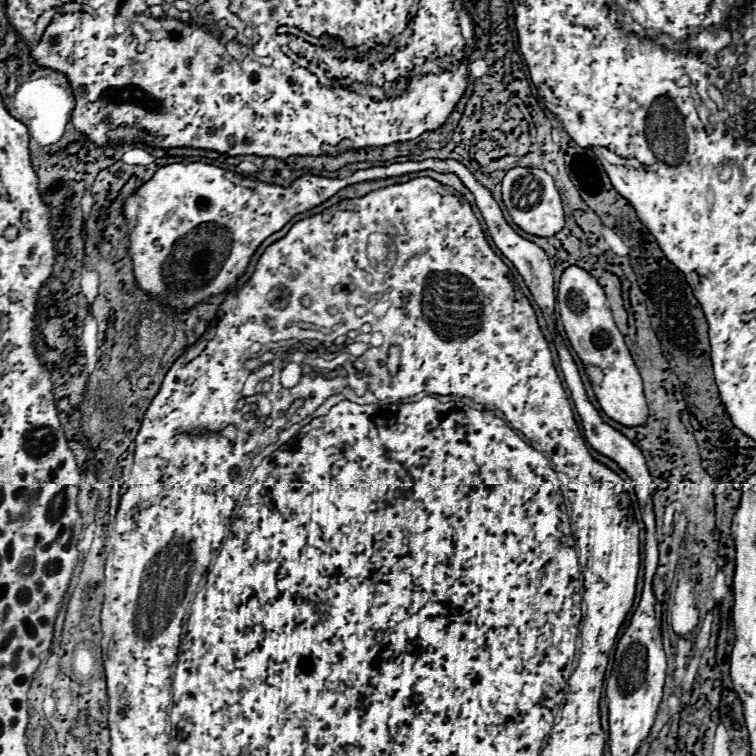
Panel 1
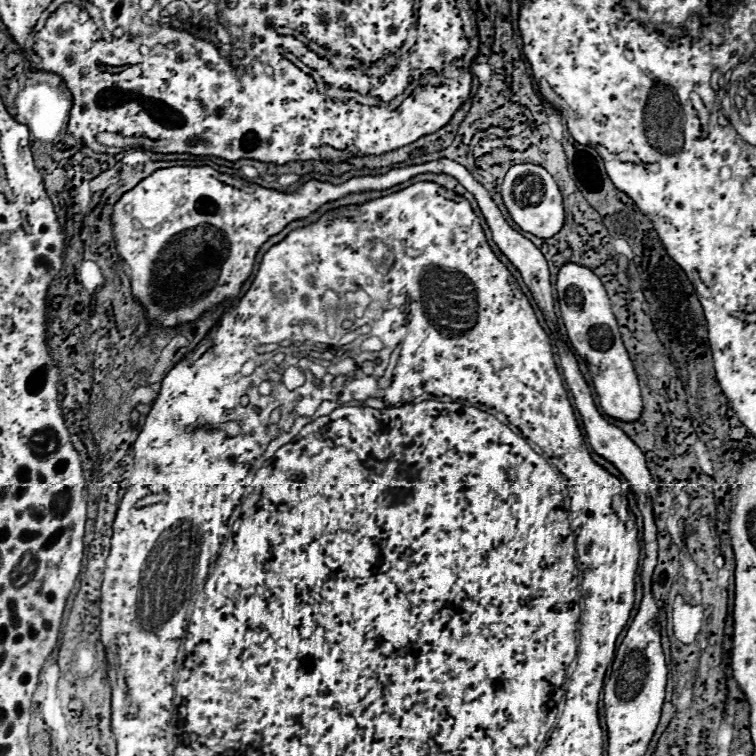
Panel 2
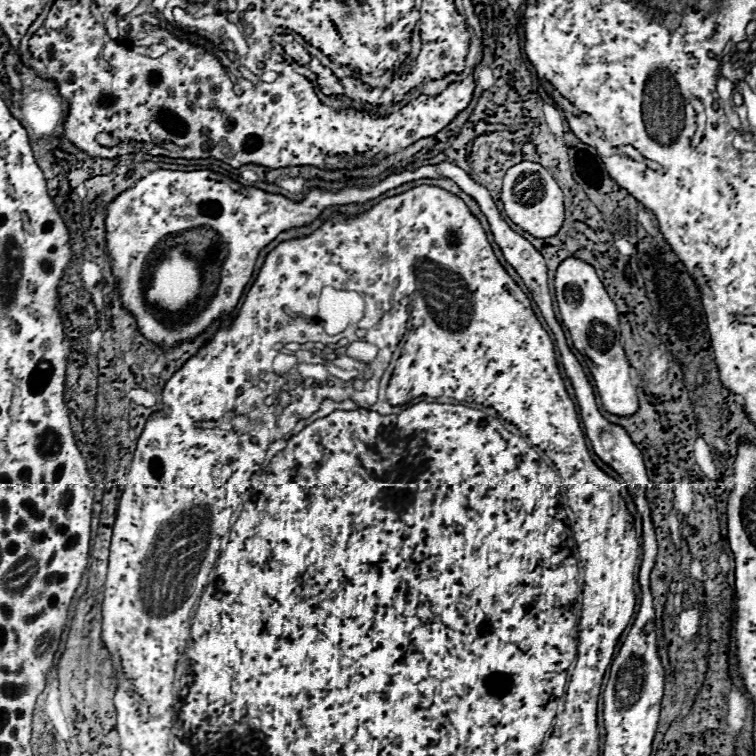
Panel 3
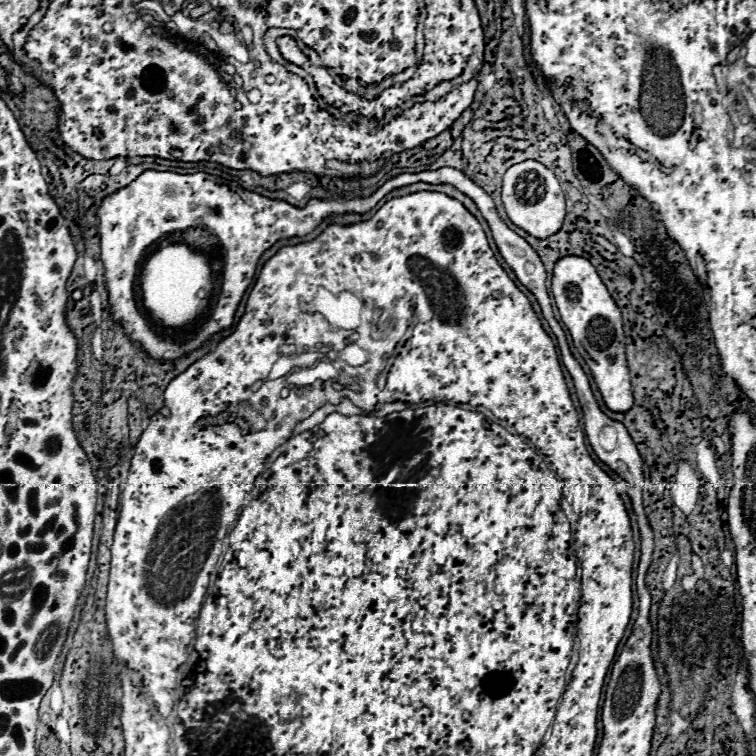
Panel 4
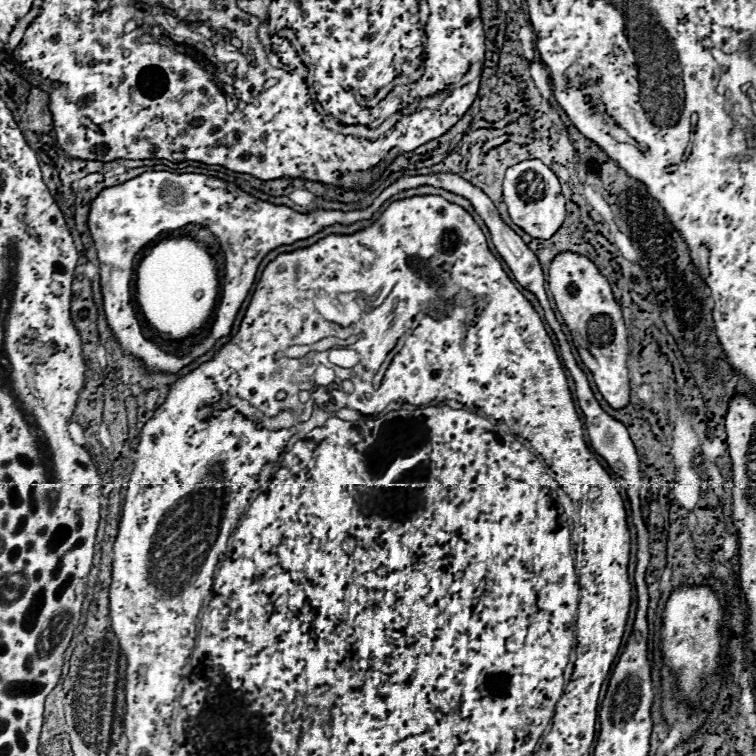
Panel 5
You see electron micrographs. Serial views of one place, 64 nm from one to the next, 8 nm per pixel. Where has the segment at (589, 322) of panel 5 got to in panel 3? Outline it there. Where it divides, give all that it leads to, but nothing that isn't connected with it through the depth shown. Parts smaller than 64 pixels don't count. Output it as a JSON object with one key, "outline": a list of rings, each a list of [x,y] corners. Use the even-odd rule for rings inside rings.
{"outline":[[[566,258],[556,270],[554,288],[556,288],[558,306],[560,306],[560,316],[562,316],[562,322],[566,322],[574,348],[590,360],[590,370],[592,370],[602,406],[610,414],[616,414],[616,416],[636,414],[638,394],[630,378],[630,364],[620,344],[618,312],[616,312],[614,302],[606,294],[604,284],[600,282],[598,274],[594,272],[590,264],[576,260],[576,258]]]}

